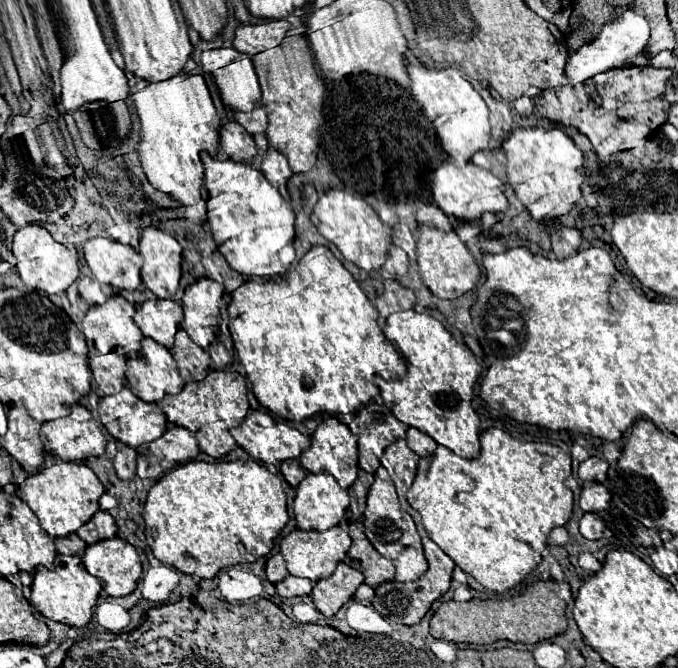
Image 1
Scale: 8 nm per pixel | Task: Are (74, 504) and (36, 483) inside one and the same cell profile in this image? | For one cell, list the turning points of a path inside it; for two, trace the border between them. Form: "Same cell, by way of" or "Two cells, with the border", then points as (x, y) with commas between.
Same cell, by way of (69, 498)

